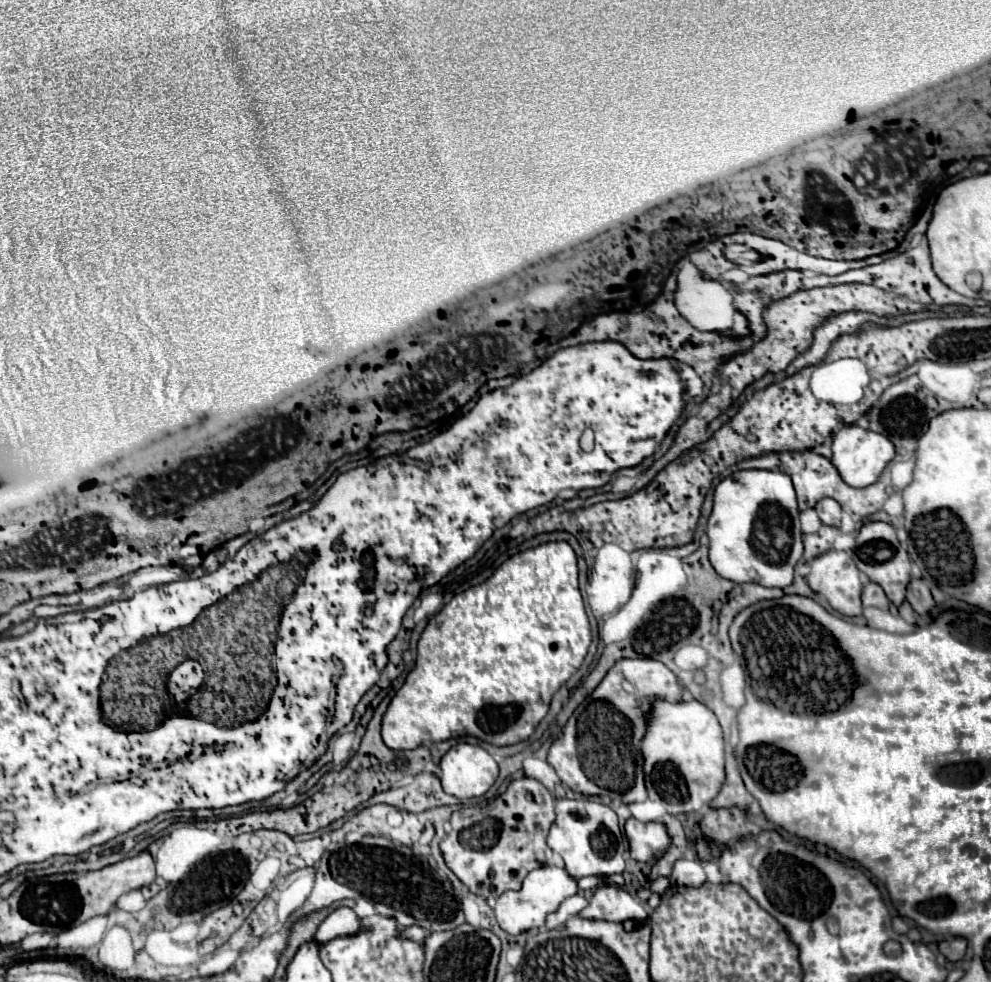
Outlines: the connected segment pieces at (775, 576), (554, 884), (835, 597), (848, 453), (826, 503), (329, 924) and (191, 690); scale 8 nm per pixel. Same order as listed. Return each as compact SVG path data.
M748 469L722 479L714 491L714 509L708 519L710 563L716 573L734 583L788 587L794 565L802 557L802 531L792 481L786 473Z
M544 865L544 867L538 867L534 871L528 873L528 877L524 879L524 885L520 891L506 891L498 897L498 903L496 903L496 919L498 919L498 925L512 933L512 935L518 935L518 933L524 933L532 927L542 927L546 923L546 915L558 911L560 903L568 897L572 897L574 893L578 891L578 885L576 885L576 879L570 877L566 873L566 869L562 867L556 867L556 865Z
M828 551L828 553L820 555L818 559L814 559L810 563L810 575L806 577L806 581L808 581L810 589L814 593L822 595L832 605L832 609L836 609L838 613L848 615L848 617L862 615L862 601L860 601L862 581L860 581L860 571L858 571L858 567L854 565L852 557L846 551Z
M842 425L834 439L832 439L832 463L840 471L842 479L852 487L868 487L878 481L882 469L892 461L894 457L894 443L886 439L886 435L878 435L874 431L862 429L858 425Z
M826 497L814 509L816 509L816 513L818 513L818 517L822 519L824 525L834 525L834 527L840 525L840 521L842 521L842 507L840 507L838 501Z
M338 907L336 911L332 911L324 921L322 925L318 927L318 933L316 933L316 943L326 943L330 939L336 939L336 937L346 937L346 935L354 935L358 933L362 927L358 915L348 909L348 907Z
M186 659L186 663L180 663L176 671L172 671L168 679L168 695L170 699L190 699L202 685L202 665L194 663L192 659Z

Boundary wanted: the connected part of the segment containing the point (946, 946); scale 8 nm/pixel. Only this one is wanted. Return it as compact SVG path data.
M946 939L940 941L938 945L940 953L948 959L948 961L960 961L966 953L966 939Z

